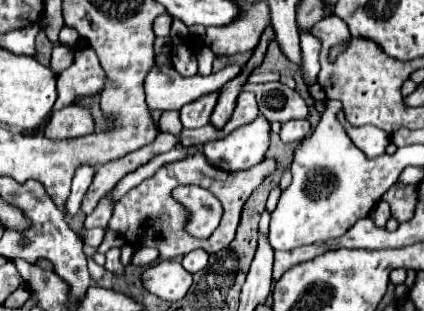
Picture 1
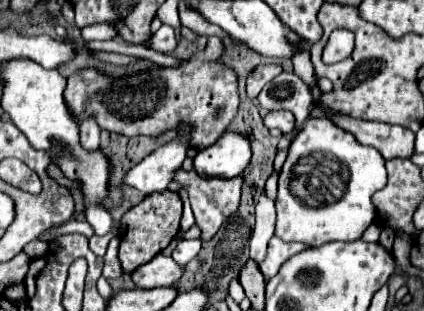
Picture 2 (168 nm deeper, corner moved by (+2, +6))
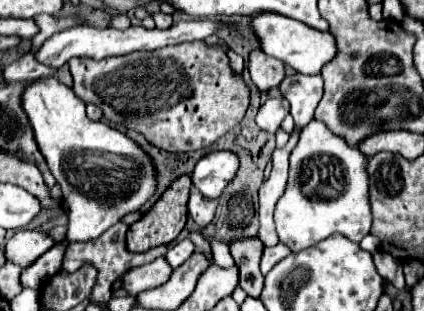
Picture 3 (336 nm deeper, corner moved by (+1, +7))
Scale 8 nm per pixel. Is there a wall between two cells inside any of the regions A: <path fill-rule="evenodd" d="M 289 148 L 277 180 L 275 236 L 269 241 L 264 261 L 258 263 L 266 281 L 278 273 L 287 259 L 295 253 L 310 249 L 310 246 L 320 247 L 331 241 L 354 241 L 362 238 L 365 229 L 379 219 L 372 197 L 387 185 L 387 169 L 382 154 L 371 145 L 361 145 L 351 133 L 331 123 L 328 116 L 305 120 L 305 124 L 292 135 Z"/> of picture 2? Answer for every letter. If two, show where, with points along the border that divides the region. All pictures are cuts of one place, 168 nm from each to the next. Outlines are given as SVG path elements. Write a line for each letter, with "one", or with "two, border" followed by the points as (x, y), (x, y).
A: two, border (274, 236), (287, 241), (300, 241), (309, 246)

